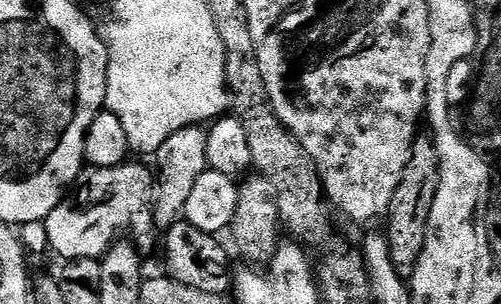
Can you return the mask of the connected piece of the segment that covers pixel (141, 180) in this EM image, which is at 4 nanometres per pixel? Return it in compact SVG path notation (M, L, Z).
M129 161L117 167L90 167L85 166L79 172L76 184L70 187L64 199L57 207L44 218L48 246L51 254L61 255L61 260L73 259L100 259L112 248L113 243L121 238L120 231L132 230L131 242L140 248L141 252L148 253L156 247L158 228L154 214L154 175L140 163Z

